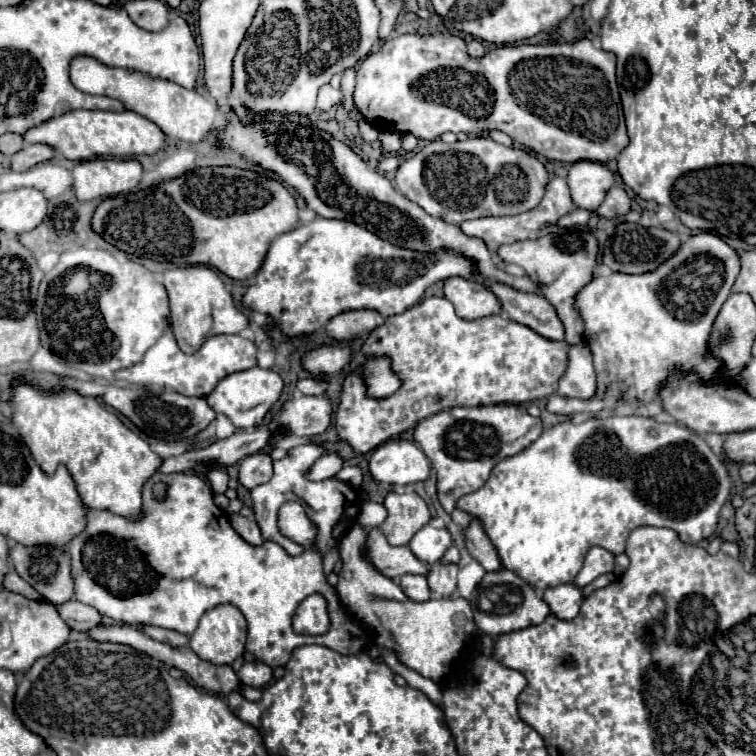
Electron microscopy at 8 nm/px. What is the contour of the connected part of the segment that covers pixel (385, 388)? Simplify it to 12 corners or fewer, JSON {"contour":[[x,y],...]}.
{"contour":[[388,358],[366,364],[370,396],[384,398],[398,390],[400,378]]}

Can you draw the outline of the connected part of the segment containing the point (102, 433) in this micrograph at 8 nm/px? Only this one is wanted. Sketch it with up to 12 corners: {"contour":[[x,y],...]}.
{"contour":[[22,382],[10,404],[36,464],[88,508],[142,512],[162,458],[96,398]]}

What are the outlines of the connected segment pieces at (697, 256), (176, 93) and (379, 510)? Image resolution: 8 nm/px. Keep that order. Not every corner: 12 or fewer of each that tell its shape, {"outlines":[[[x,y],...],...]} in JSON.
{"outlines":[[[700,232],[654,272],[594,276],[574,306],[594,358],[568,416],[648,404],[676,364],[706,384],[738,252]],[[70,60],[80,92],[114,98],[168,138],[222,124],[214,100],[170,80]],[[366,500],[358,522],[366,528],[384,524],[388,512],[382,504]]]}

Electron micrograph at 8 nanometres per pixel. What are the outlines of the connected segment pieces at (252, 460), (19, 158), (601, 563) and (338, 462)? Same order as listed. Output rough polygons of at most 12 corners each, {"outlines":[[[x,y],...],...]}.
{"outlines":[[[274,432],[266,448],[240,462],[240,482],[248,490],[272,476],[270,452],[284,438]],[[30,144],[10,158],[12,172],[52,160],[54,148]],[[600,546],[586,554],[572,584],[584,588],[598,576],[612,572],[614,554]],[[338,454],[318,458],[306,472],[308,480],[332,478],[342,468]]]}

